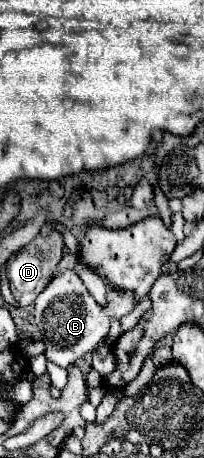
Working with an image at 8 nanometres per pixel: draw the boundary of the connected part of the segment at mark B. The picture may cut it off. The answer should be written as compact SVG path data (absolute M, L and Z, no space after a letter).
M71 270L59 272L47 284L47 288L35 298L33 318L35 318L37 328L41 330L43 342L47 346L45 358L61 368L75 364L75 360L83 358L85 354L91 354L93 350L97 350L101 346L103 338L109 332L109 318L113 318L115 314L117 314L117 318L121 318L137 306L133 296L129 296L125 292L113 292L111 288L107 288L107 300L109 300L109 306L101 308L93 300L91 294L75 294L75 282L71 282Z

